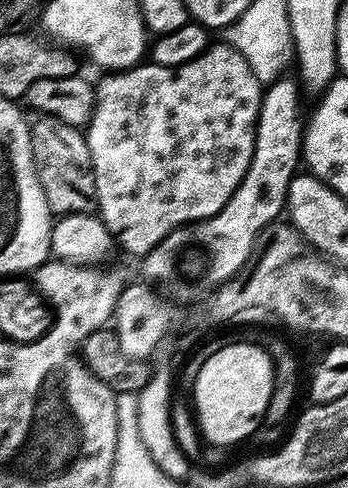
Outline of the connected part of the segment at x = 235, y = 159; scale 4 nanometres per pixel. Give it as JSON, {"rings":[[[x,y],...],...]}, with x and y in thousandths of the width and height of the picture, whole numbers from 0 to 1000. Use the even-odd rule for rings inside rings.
{"rings":[[[618,84],[595,94],[589,107],[540,123],[540,131],[514,135],[454,135],[448,129],[422,125],[417,131],[374,137],[371,143],[333,143],[307,150],[305,160],[276,168],[270,176],[270,230],[244,260],[247,293],[253,311],[264,320],[264,344],[276,361],[276,416],[279,436],[293,457],[316,469],[328,494],[342,506],[353,504],[374,520],[414,525],[471,492],[471,484],[491,480],[509,463],[532,463],[537,455],[572,455],[598,443],[621,443],[655,418],[672,387],[701,369],[713,344],[724,336],[730,318],[730,289],[736,287],[736,254],[741,232],[753,211],[756,170],[713,139],[713,123],[690,115],[690,107],[658,84]]]}

